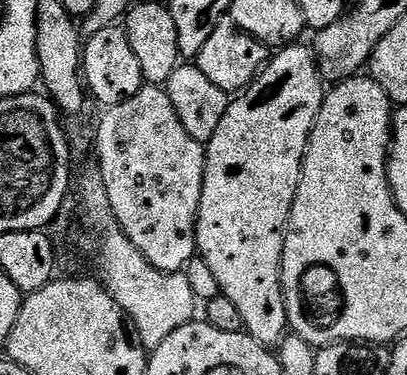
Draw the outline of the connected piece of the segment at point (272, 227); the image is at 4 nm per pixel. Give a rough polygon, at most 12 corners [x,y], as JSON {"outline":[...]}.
{"outline":[[275,51],[206,144],[197,255],[288,332],[282,251],[324,81]]}

